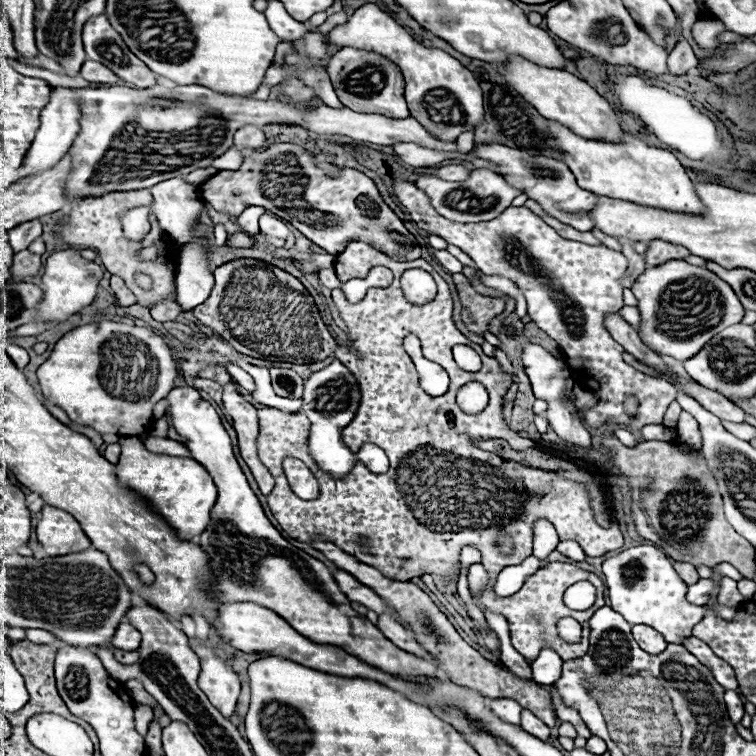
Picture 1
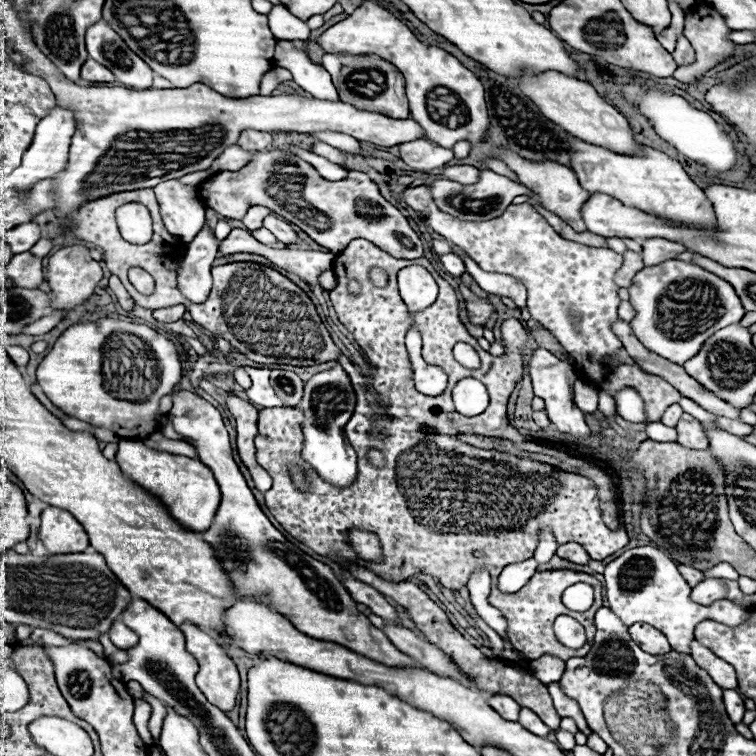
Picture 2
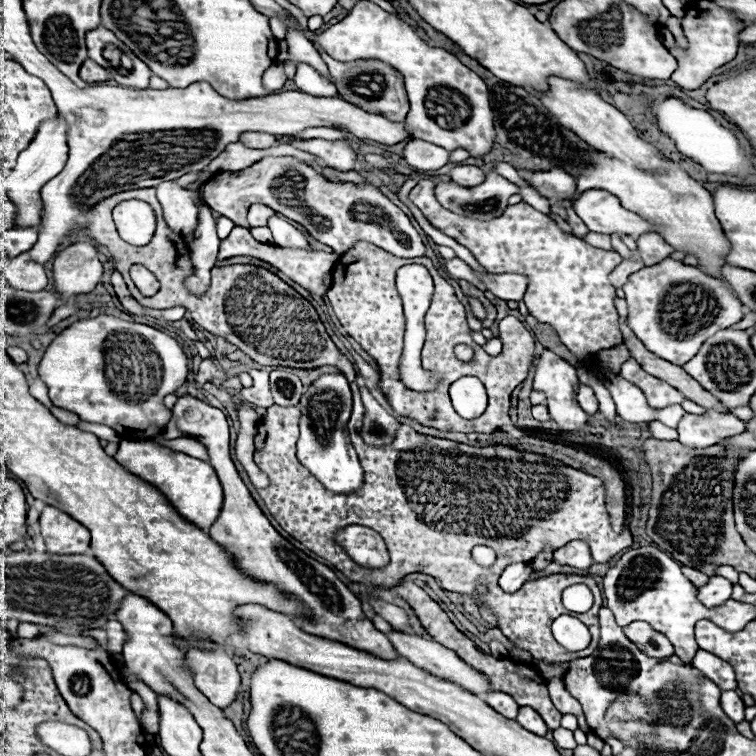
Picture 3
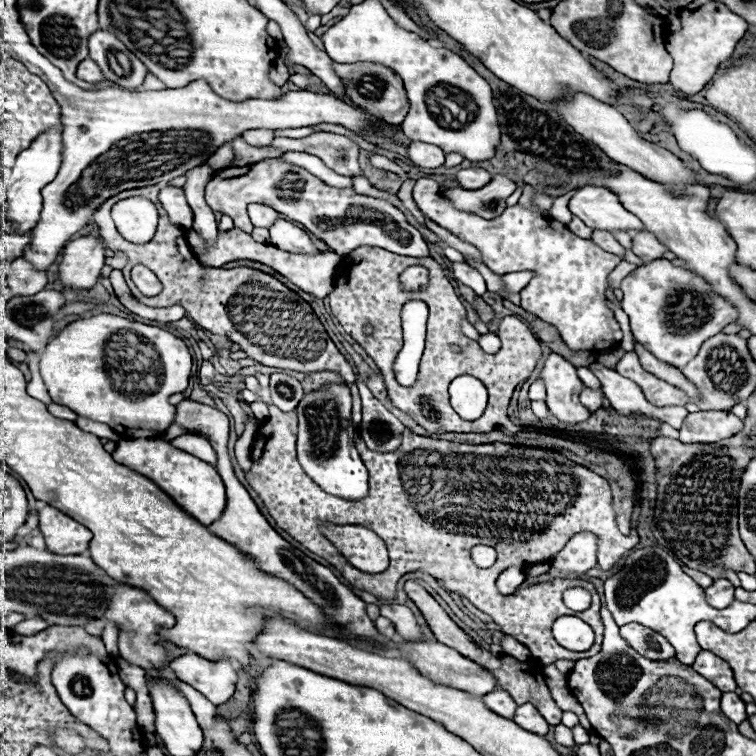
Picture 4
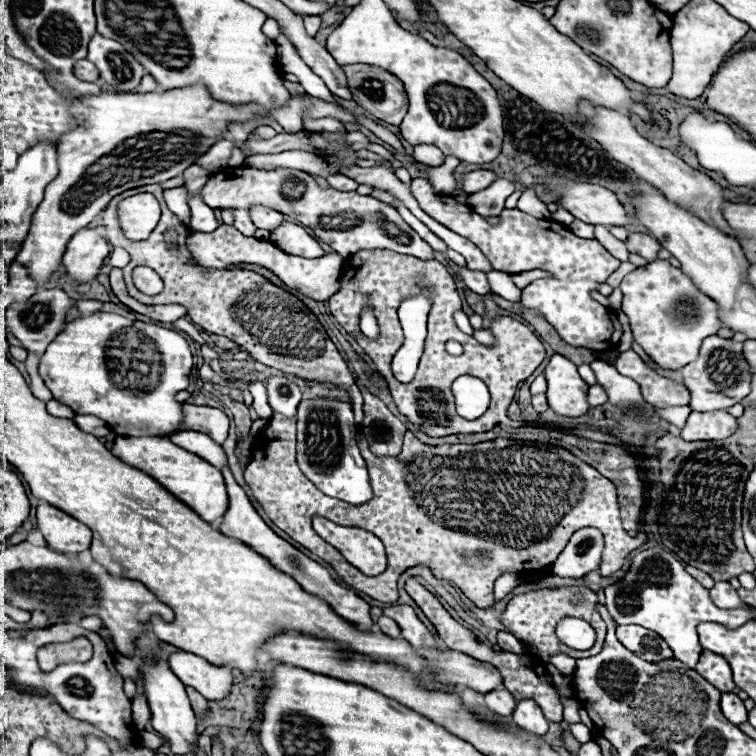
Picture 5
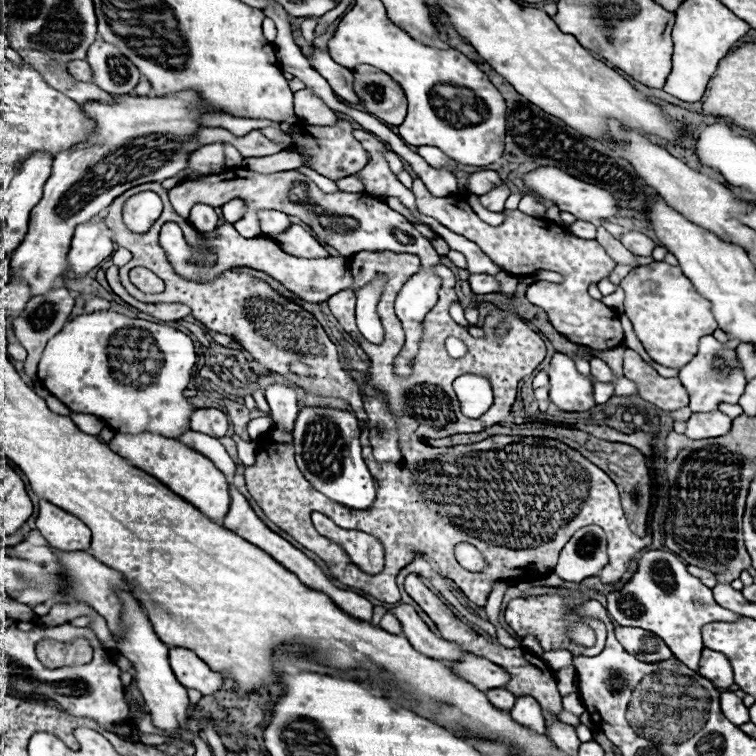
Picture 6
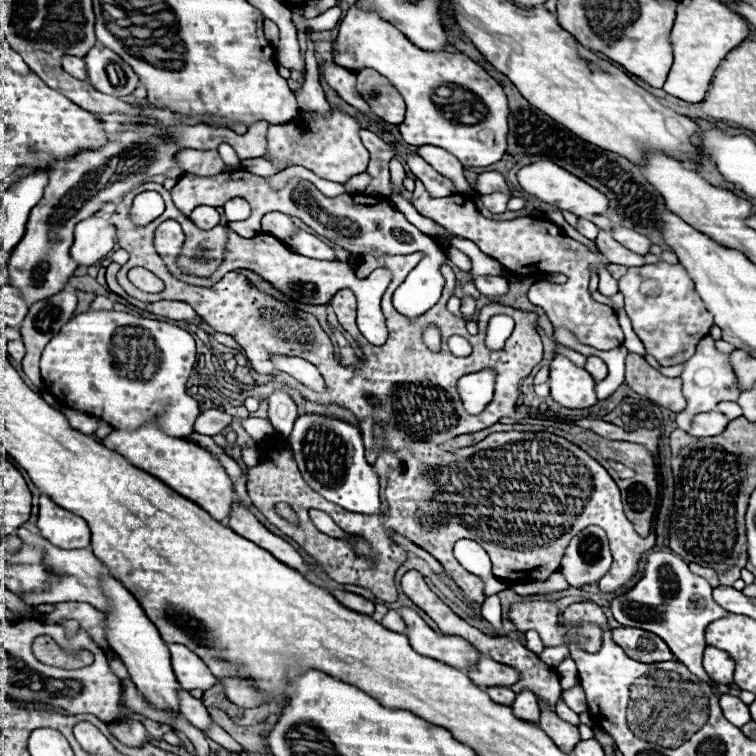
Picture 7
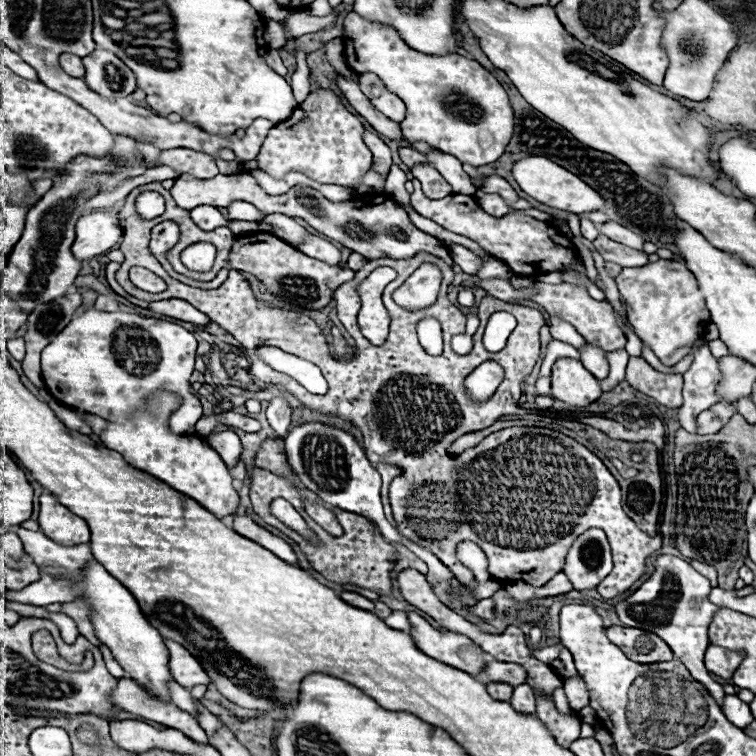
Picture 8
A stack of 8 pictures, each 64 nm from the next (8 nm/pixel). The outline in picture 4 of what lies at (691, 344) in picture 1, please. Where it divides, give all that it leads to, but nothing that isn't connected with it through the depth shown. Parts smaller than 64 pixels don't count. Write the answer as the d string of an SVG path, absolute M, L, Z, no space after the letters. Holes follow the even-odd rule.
M664 258L638 266L622 280L620 290L624 292L620 306L630 316L634 338L658 360L674 368L684 368L684 364L696 358L704 340L736 320L736 310L724 298L714 296L704 280Z

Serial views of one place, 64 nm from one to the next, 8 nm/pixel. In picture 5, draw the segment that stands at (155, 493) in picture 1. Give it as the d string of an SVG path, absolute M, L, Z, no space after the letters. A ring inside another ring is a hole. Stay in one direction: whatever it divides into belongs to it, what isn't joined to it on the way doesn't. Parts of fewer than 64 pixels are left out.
M118 436L112 446L112 454L124 460L126 464L146 472L148 476L156 478L168 492L178 496L184 504L188 504L196 514L200 514L206 522L214 522L222 518L228 510L228 494L224 476L218 468L208 464L204 458L172 444L168 438L162 436Z

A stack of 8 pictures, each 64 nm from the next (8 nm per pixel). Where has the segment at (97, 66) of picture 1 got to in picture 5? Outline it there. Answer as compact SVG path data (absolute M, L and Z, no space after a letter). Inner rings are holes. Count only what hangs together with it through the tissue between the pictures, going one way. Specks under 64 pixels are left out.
M78 60L74 64L74 76L84 80L84 82L96 82L98 80L98 72L96 72L96 66L88 60Z

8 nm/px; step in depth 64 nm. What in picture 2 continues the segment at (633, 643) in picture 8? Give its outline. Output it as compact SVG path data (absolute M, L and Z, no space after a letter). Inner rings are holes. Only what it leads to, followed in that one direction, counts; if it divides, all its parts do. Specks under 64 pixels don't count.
M636 622L632 626L628 626L628 632L632 636L632 640L648 654L652 656L662 656L670 652L670 644L666 640L666 636L662 632L658 632L656 628L652 628L650 624L644 622Z

